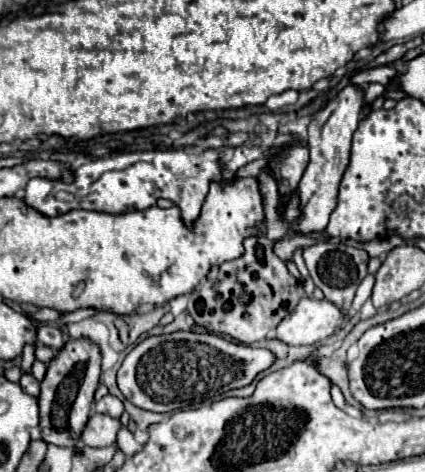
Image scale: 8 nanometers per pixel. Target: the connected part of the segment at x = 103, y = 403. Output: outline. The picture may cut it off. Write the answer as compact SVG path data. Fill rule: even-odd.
M107 394L107 396L103 396L101 400L95 402L95 412L119 418L123 414L123 402L119 398L115 398L113 394Z

